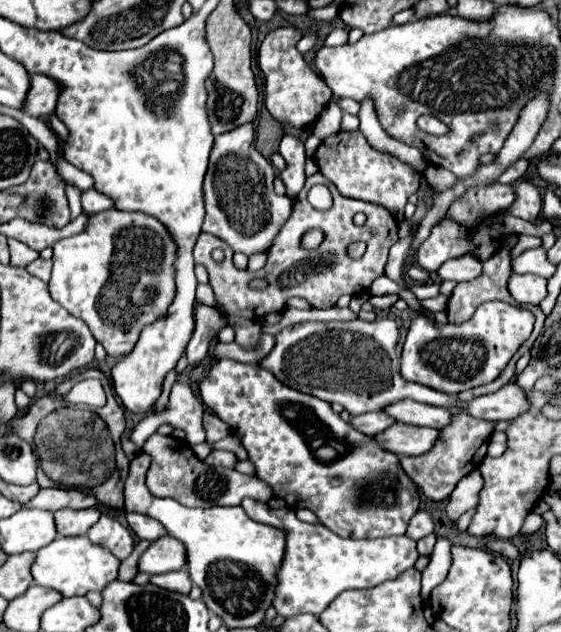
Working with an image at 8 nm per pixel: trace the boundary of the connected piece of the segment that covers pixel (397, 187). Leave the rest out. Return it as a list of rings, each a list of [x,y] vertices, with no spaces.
[[[339,131],[337,137],[327,137],[315,151],[315,161],[319,171],[339,189],[343,197],[353,197],[381,205],[393,213],[397,221],[403,221],[403,209],[409,195],[417,193],[421,187],[423,173],[413,169],[409,163],[397,159],[391,153],[383,153],[369,145],[363,133],[357,131]]]

